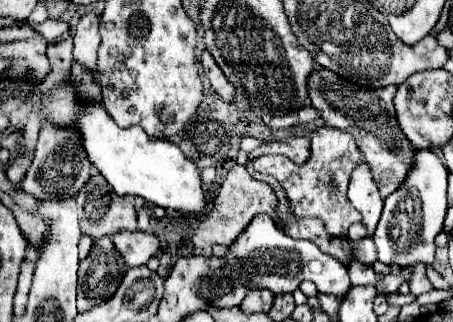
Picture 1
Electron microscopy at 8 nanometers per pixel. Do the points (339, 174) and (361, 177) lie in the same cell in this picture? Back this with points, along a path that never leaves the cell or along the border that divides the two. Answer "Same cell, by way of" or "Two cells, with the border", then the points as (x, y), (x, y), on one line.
Two cells, with the border (362, 223), (362, 215), (358, 212), (357, 208), (352, 206), (347, 193), (350, 176), (354, 168), (363, 159)

